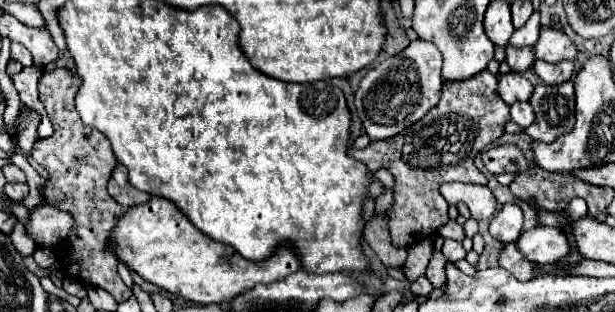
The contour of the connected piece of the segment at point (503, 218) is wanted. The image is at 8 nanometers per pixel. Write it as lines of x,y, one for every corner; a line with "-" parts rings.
505,204
489,222
489,234
499,242
515,242
523,232
523,212
517,204

